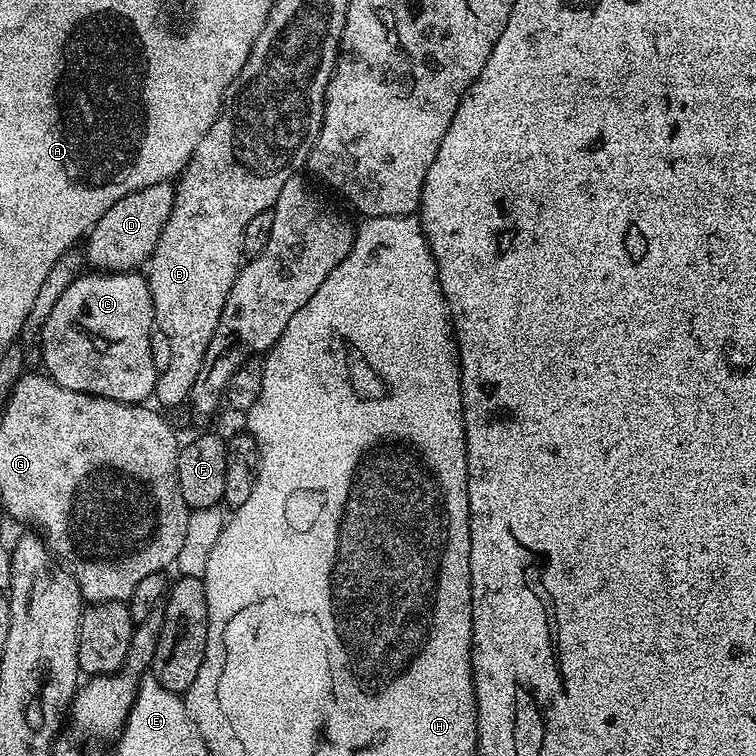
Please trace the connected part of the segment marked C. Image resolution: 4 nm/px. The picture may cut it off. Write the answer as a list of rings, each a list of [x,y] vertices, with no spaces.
[[[139,271],[81,274],[58,298],[41,334],[43,371],[66,390],[85,392],[123,404],[144,404],[156,391],[158,364],[152,357],[156,315],[147,279]]]

